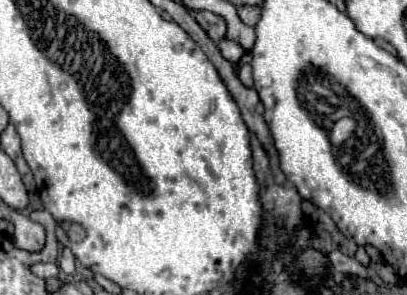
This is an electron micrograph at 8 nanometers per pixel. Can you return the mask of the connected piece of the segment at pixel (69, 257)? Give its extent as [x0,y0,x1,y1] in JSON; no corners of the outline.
[58,248,76,274]

